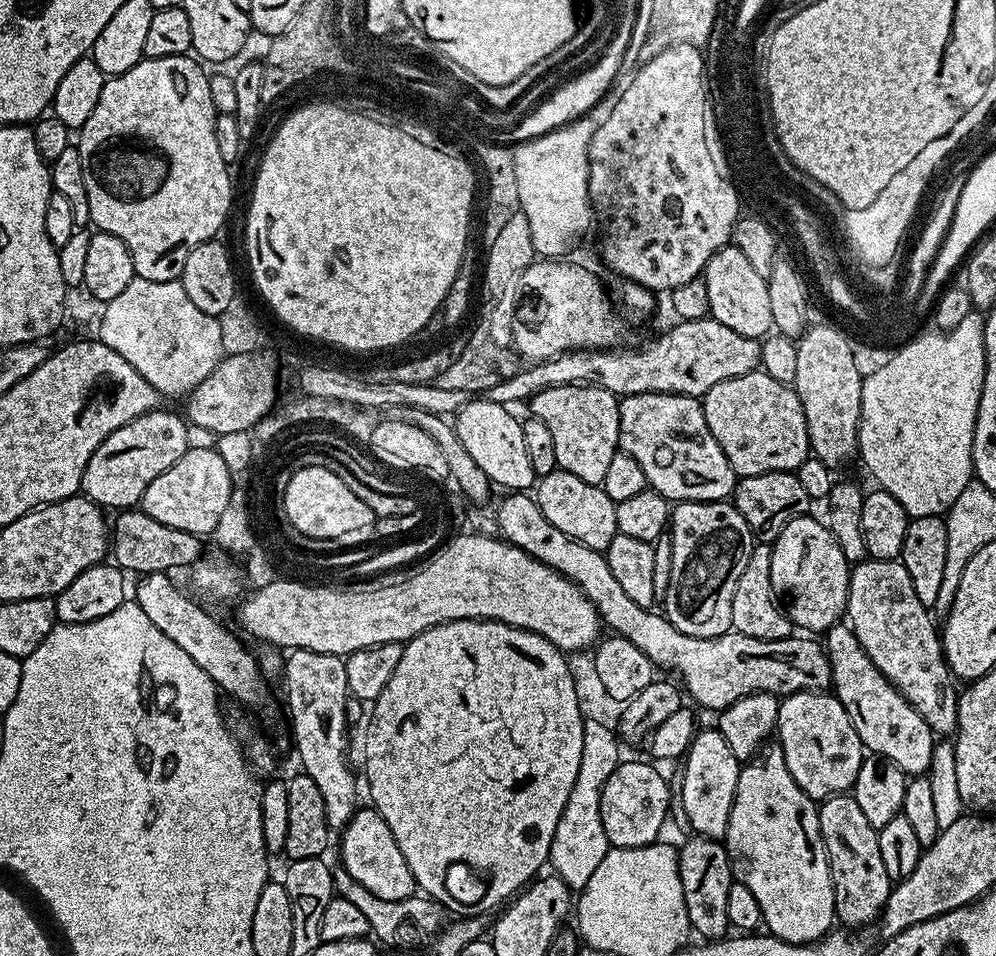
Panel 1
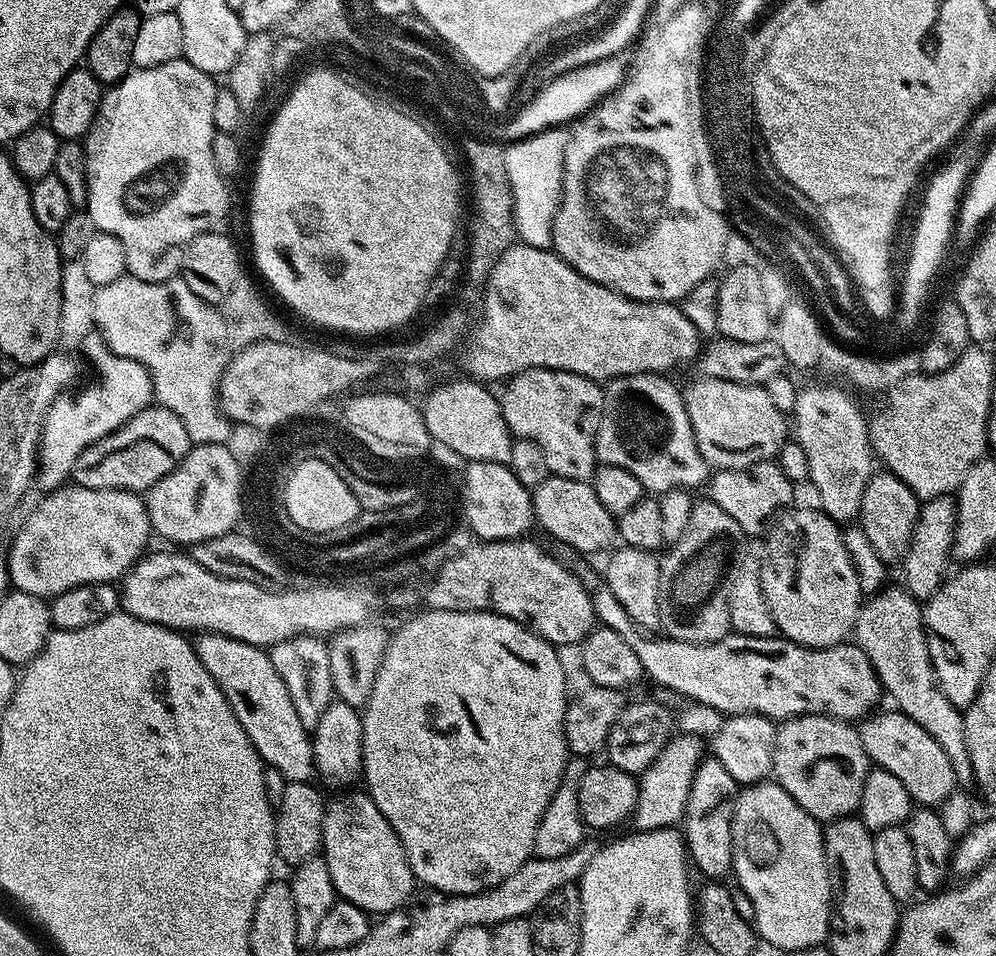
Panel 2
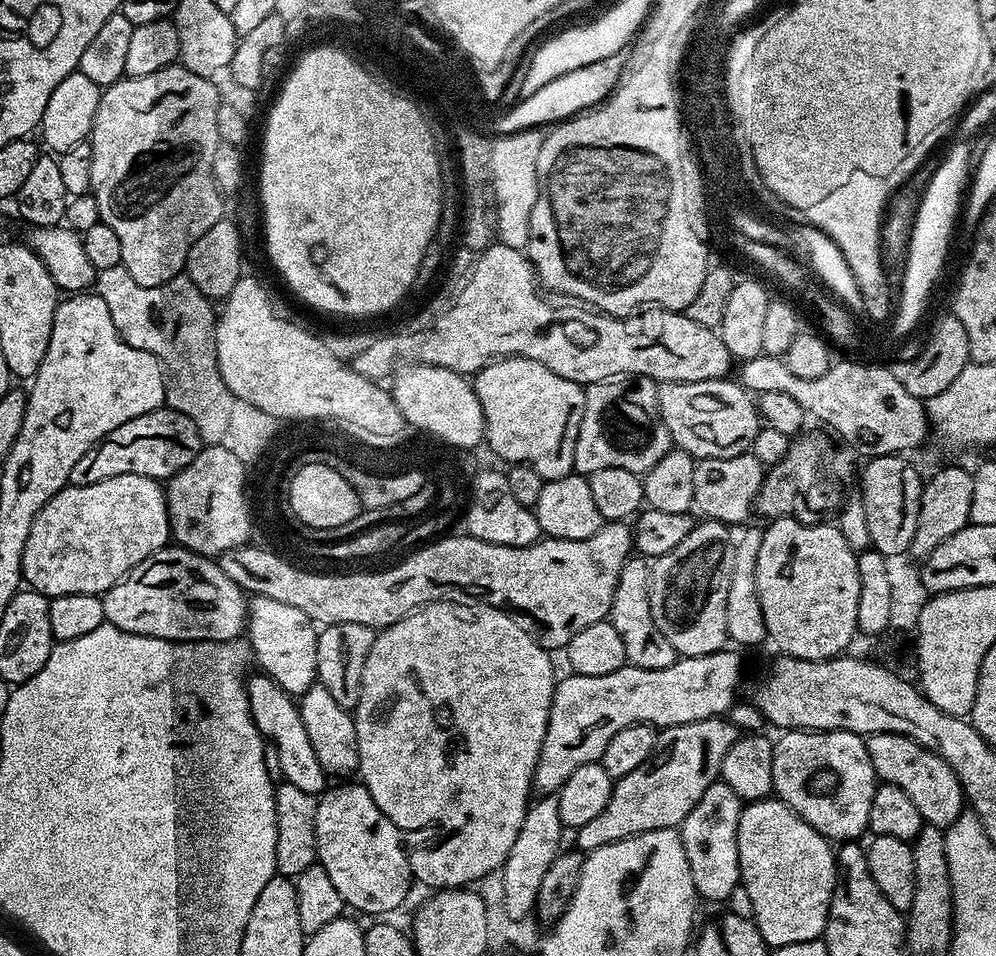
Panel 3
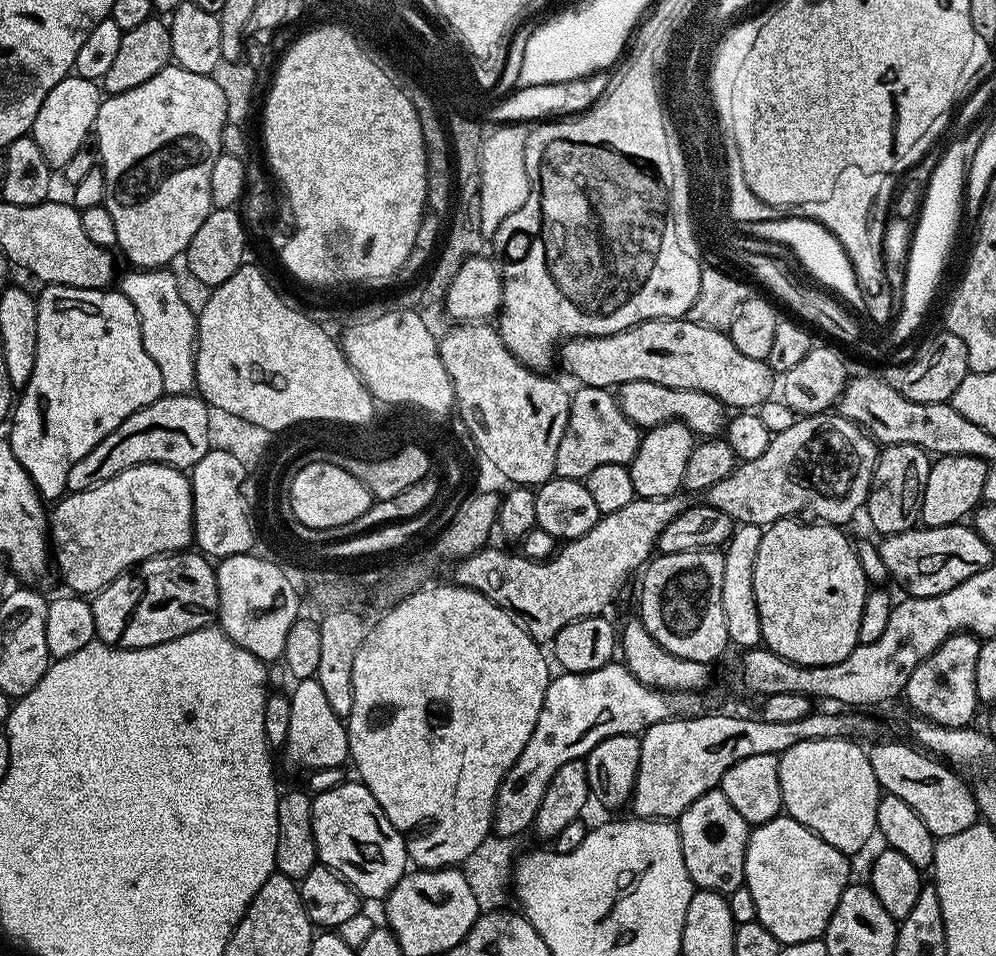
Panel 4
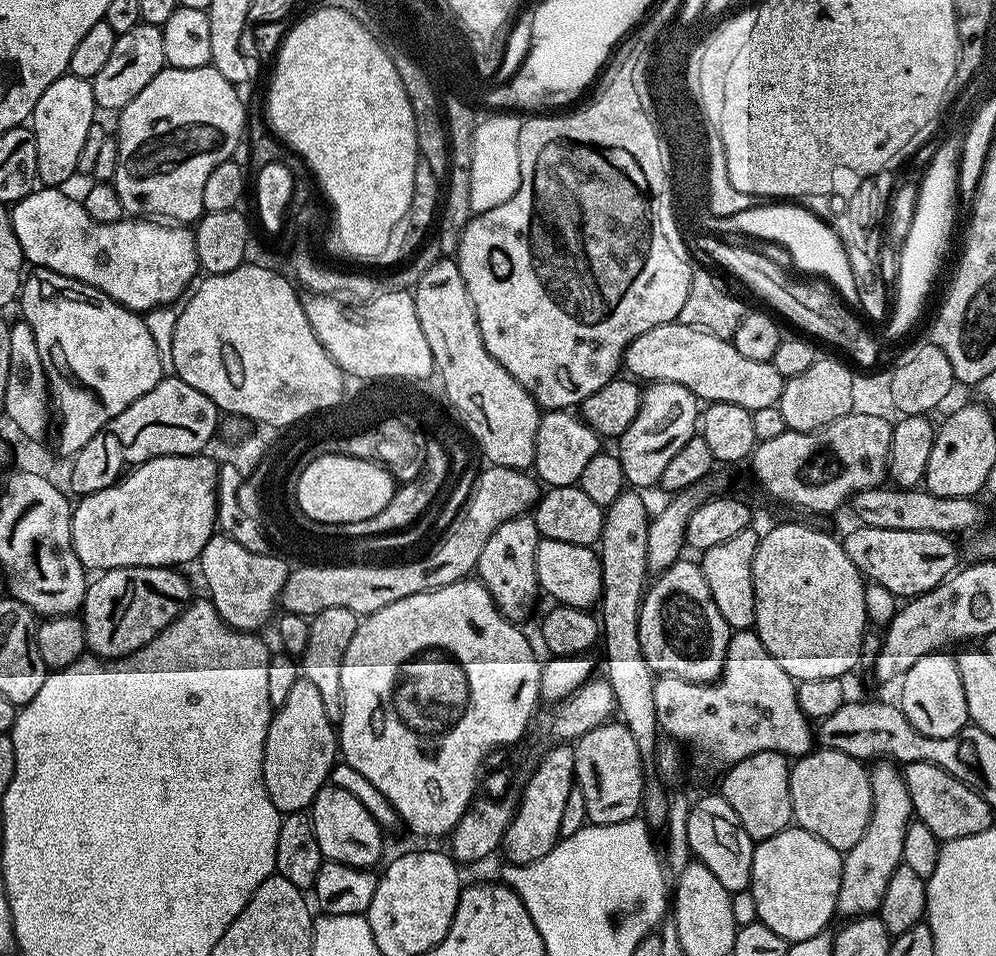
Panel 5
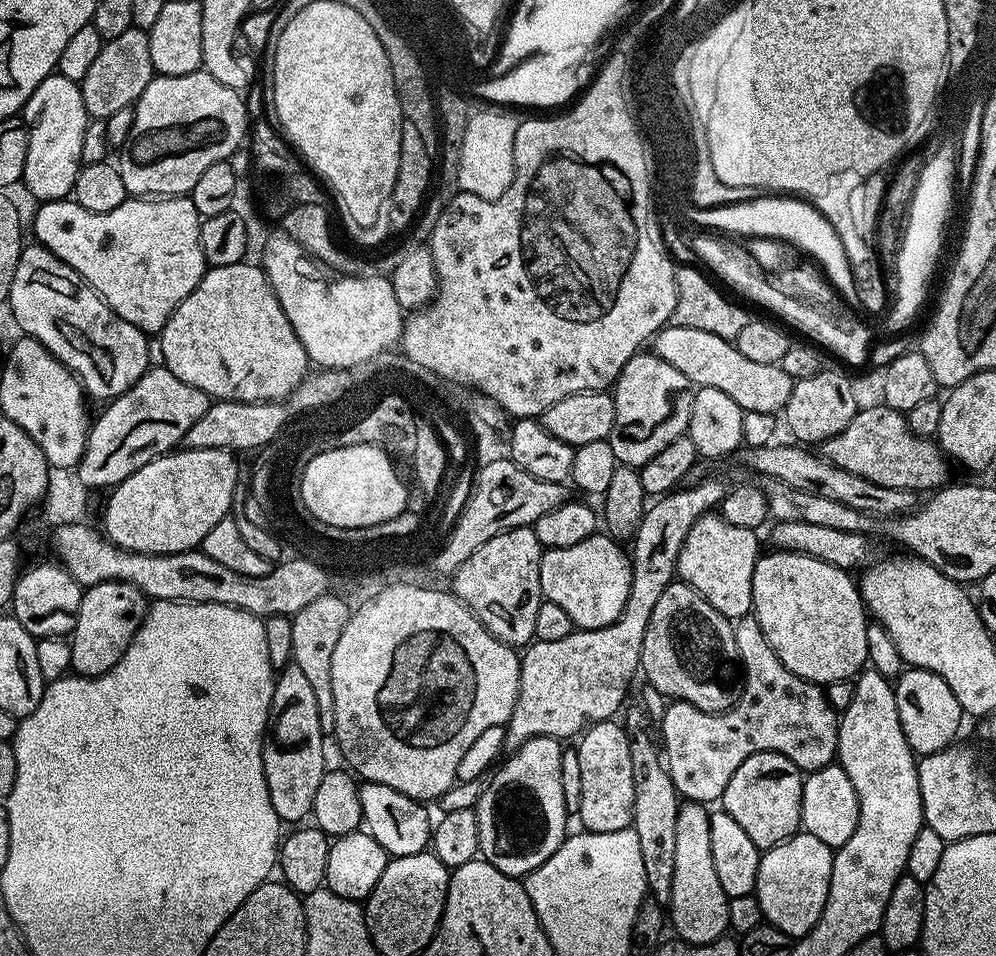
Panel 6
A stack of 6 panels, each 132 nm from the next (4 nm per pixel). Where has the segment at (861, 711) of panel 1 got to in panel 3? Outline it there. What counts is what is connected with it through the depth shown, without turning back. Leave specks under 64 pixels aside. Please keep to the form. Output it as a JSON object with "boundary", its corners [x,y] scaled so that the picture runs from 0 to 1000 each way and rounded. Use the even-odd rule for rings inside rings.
{"boundary":[[[882,768],[870,771],[871,788],[881,813],[885,817],[902,822],[922,843],[929,863],[947,867],[959,860],[969,848],[968,824],[958,805],[944,790],[926,785],[914,772],[899,770],[898,768]]]}

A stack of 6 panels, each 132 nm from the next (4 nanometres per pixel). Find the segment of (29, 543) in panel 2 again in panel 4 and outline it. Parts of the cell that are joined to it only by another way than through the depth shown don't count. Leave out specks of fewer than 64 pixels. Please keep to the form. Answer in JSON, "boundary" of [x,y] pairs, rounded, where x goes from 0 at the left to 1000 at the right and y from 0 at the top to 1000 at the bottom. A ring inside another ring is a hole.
{"boundary":[[[140,485],[131,492],[122,492],[114,500],[102,504],[93,510],[81,515],[68,515],[63,521],[55,524],[50,536],[50,561],[54,566],[54,594],[60,597],[64,611],[72,621],[95,621],[101,619],[105,613],[122,599],[130,597],[134,592],[150,586],[152,582],[166,582],[168,577],[179,577],[188,574],[194,568],[193,560],[193,503],[182,491],[173,490],[169,485]]]}

